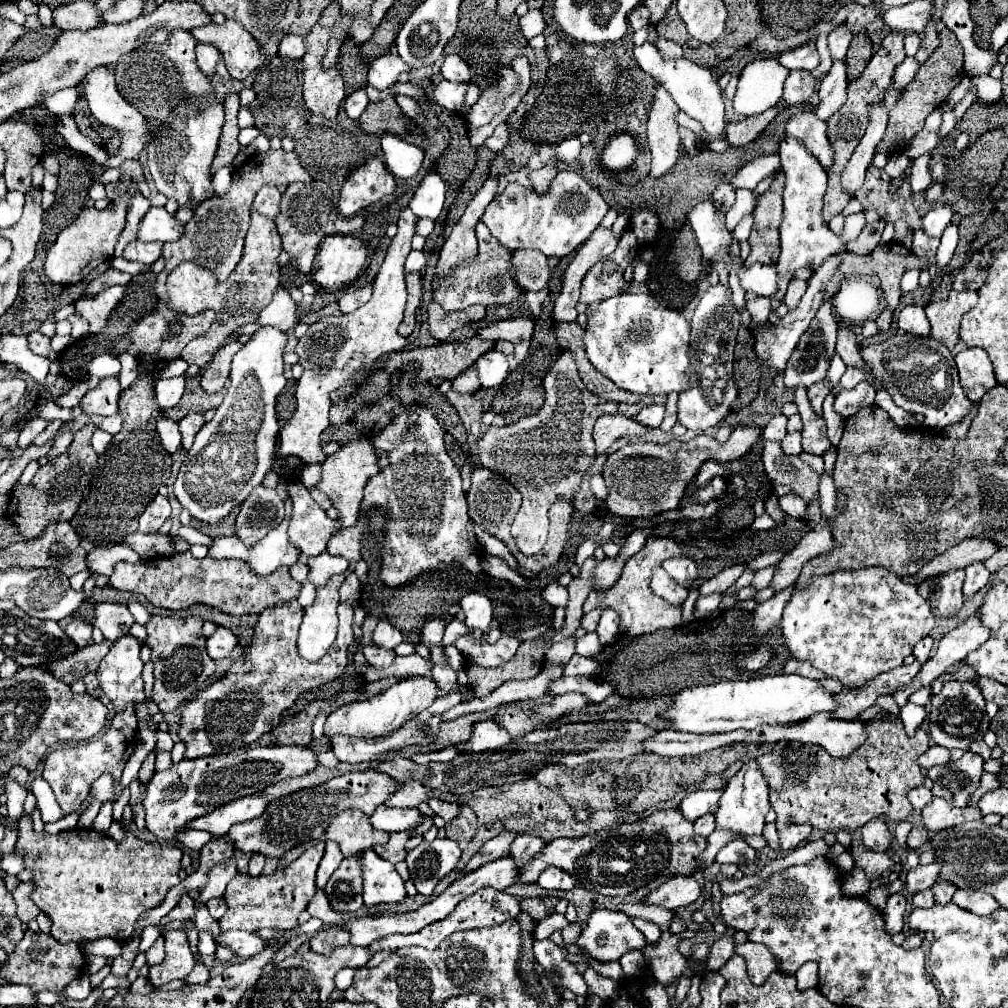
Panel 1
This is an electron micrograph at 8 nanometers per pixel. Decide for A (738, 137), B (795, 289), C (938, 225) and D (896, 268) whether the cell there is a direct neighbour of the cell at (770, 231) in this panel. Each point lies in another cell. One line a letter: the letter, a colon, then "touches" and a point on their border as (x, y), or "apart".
A: apart
B: apart
C: apart
D: apart

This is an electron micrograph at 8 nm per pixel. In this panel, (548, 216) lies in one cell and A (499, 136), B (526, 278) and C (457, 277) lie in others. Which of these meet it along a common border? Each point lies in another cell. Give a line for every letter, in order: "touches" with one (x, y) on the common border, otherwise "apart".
A: apart
B: touches (532, 249)
C: touches (495, 237)

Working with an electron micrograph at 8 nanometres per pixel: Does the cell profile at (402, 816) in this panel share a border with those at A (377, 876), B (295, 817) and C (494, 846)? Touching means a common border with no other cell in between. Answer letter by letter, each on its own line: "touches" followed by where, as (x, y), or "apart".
A: apart
B: touches (375, 808)
C: apart

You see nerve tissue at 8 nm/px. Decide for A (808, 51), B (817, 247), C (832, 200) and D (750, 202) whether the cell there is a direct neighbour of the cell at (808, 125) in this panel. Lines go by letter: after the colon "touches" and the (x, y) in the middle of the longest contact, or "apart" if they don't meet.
A: apart
B: touches (807, 150)
C: touches (829, 144)
D: apart

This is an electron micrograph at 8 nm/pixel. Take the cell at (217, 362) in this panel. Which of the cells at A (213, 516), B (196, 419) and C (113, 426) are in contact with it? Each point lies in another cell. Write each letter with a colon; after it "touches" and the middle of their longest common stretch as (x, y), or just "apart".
A: touches (232, 358)
B: apart
C: apart

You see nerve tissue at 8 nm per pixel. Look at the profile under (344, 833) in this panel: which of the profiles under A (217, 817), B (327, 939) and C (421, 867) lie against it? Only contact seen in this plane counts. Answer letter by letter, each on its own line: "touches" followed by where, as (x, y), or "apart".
A: apart
B: apart
C: apart

